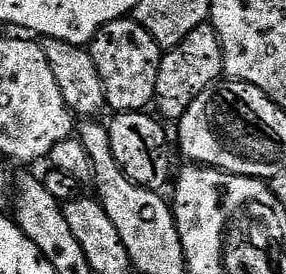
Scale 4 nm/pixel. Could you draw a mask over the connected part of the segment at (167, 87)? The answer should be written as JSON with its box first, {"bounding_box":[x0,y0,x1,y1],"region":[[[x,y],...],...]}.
{"bounding_box":[154,22,224,121],"region":[[[211,22],[203,23],[198,29],[194,29],[194,33],[190,33],[190,37],[183,39],[177,47],[163,52],[158,69],[158,85],[154,100],[154,107],[159,118],[164,121],[181,119],[186,113],[186,109],[190,109],[192,102],[223,75],[224,54],[220,38]]]}

